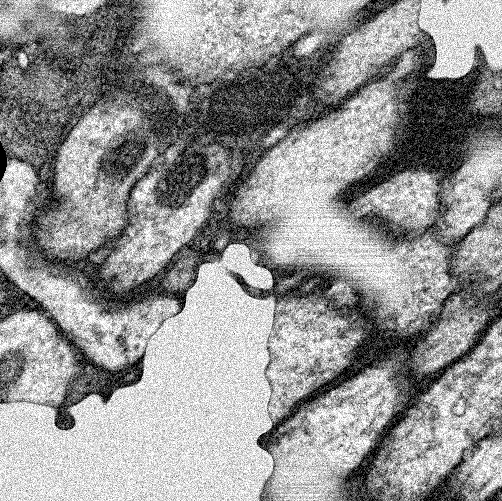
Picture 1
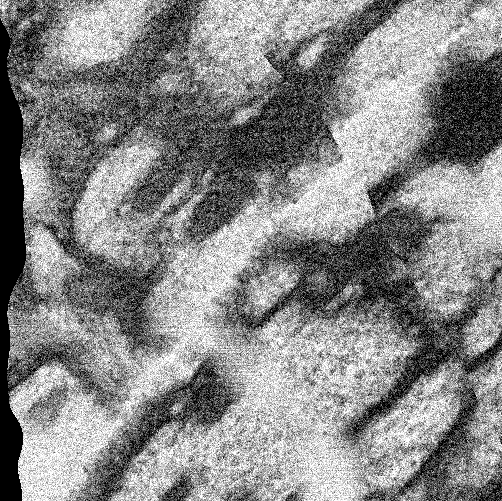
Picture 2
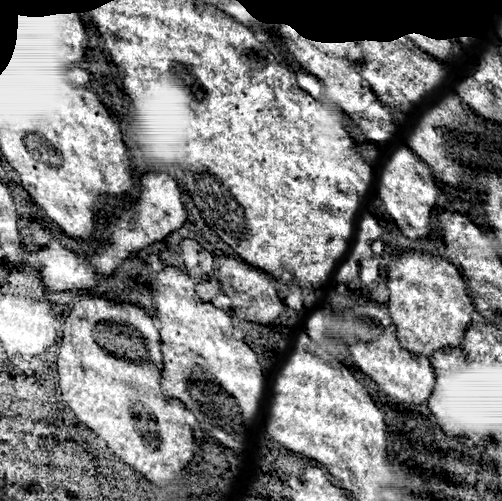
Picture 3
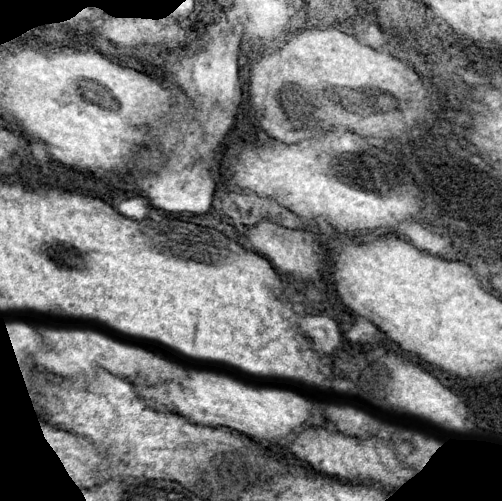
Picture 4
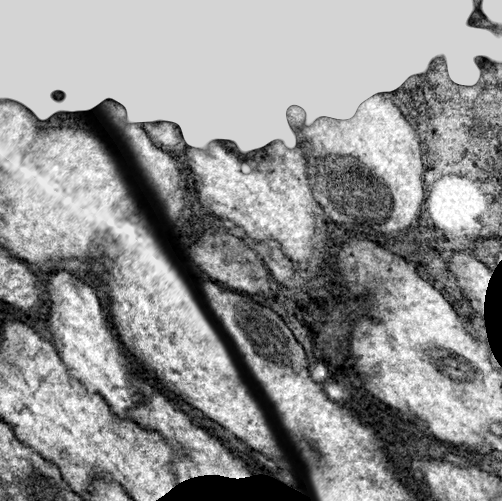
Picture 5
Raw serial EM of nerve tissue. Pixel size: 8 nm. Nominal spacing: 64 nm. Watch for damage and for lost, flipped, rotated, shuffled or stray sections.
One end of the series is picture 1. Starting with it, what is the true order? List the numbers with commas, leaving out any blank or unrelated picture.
1, 2, 4, 3, 5

